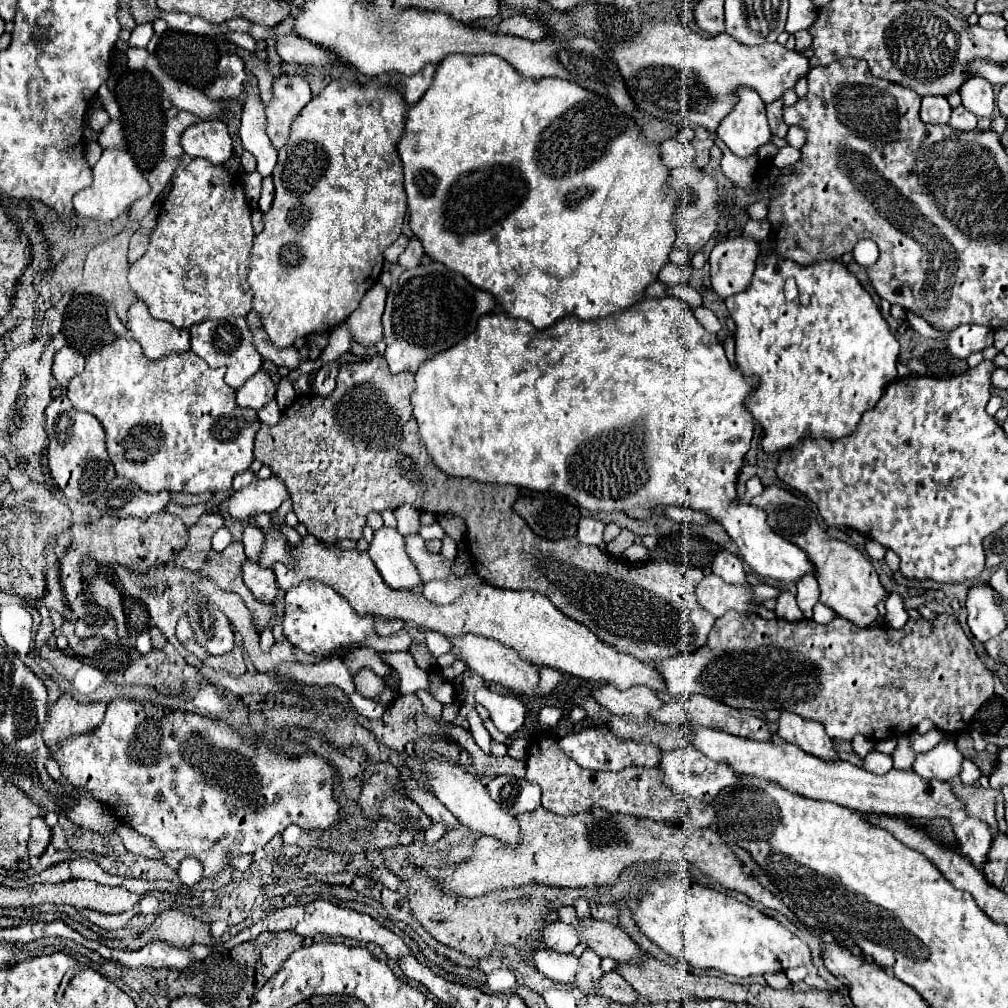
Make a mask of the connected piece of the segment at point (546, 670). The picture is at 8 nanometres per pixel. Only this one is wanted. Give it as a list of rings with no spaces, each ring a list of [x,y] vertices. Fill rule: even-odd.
[[[540,667],[540,689],[544,691],[544,693],[550,693],[556,685],[558,685],[558,681],[562,679],[562,673],[558,671],[558,669],[552,669],[552,667]]]

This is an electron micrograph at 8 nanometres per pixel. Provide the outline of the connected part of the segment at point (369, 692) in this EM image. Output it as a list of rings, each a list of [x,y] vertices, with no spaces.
[[[364,669],[360,671],[358,675],[354,675],[354,685],[356,685],[356,691],[366,697],[366,699],[372,699],[372,701],[380,701],[380,695],[384,691],[384,679],[378,677],[376,673]]]

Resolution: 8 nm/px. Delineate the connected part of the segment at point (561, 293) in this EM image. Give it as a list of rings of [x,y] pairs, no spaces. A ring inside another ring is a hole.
[[[448,55],[434,75],[434,83],[424,93],[418,105],[412,105],[406,115],[406,135],[398,143],[398,153],[404,163],[404,189],[408,195],[410,229],[424,243],[424,253],[450,271],[458,271],[466,281],[482,291],[490,291],[508,317],[526,319],[536,329],[548,329],[558,319],[574,315],[582,321],[606,317],[610,313],[632,307],[642,301],[648,285],[658,281],[658,273],[668,265],[668,255],[676,241],[674,213],[680,193],[670,189],[670,169],[662,163],[660,145],[642,137],[642,127],[610,99],[596,95],[572,81],[558,77],[532,79],[520,75],[508,61],[498,55]]]

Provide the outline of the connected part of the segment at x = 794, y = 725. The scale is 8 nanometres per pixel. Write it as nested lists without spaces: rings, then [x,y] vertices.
[[[782,711],[778,719],[778,735],[810,755],[816,755],[820,759],[836,759],[832,739],[816,721],[802,719],[800,715],[790,711]]]

